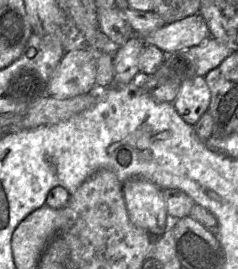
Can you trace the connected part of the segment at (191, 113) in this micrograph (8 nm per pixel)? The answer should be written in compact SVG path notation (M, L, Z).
M197 76L185 80L180 85L173 107L187 124L194 127L208 111L210 98L210 90L204 77Z

